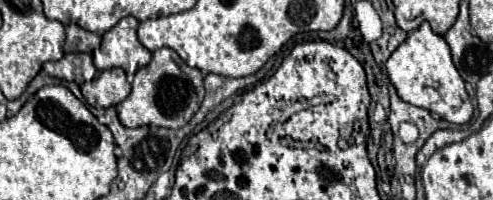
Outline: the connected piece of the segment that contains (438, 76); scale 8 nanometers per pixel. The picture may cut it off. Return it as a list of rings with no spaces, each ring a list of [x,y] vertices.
[[[423,23],[417,31],[409,33],[409,37],[387,59],[385,67],[391,83],[397,89],[397,95],[405,103],[437,113],[441,119],[455,125],[463,125],[471,119],[473,107],[469,103],[465,83],[451,61],[449,45],[441,35],[435,35],[427,23]]]

